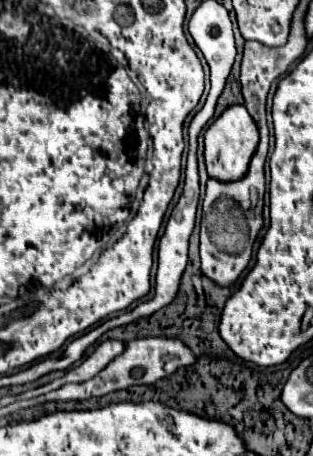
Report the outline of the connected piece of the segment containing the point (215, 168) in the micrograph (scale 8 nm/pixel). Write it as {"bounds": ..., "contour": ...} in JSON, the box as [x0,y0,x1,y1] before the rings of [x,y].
{"bounds":[204,104,258,180],"contour":[[[234,104],[230,108],[226,108],[204,132],[204,144],[206,144],[206,168],[208,174],[212,178],[218,180],[238,180],[242,178],[242,174],[246,174],[248,170],[248,162],[258,146],[258,126],[252,120],[252,116],[248,114],[246,106],[242,104]]]}

